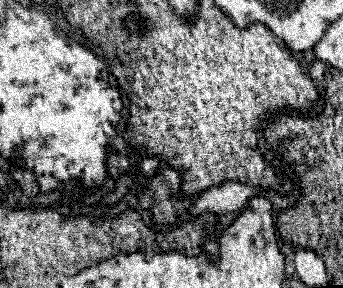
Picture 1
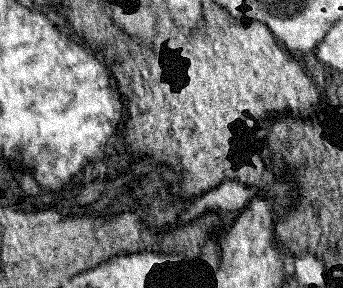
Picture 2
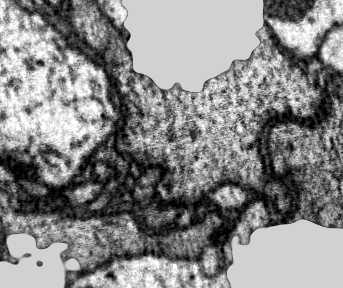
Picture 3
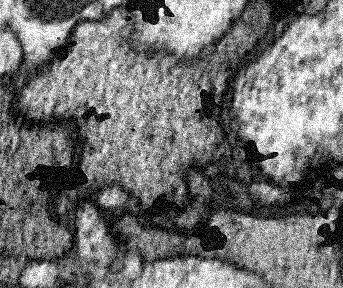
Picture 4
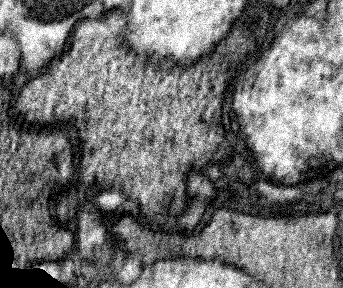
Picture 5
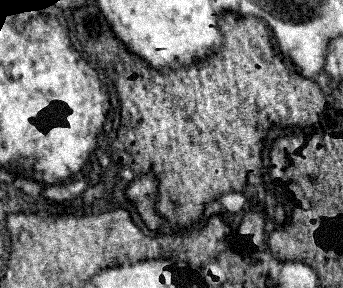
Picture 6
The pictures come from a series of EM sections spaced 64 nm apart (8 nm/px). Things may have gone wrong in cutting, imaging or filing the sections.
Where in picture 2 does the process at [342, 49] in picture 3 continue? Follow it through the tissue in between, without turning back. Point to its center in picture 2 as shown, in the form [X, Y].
[338, 49]

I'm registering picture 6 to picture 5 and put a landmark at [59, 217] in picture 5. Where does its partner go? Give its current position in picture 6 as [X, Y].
[283, 217]

